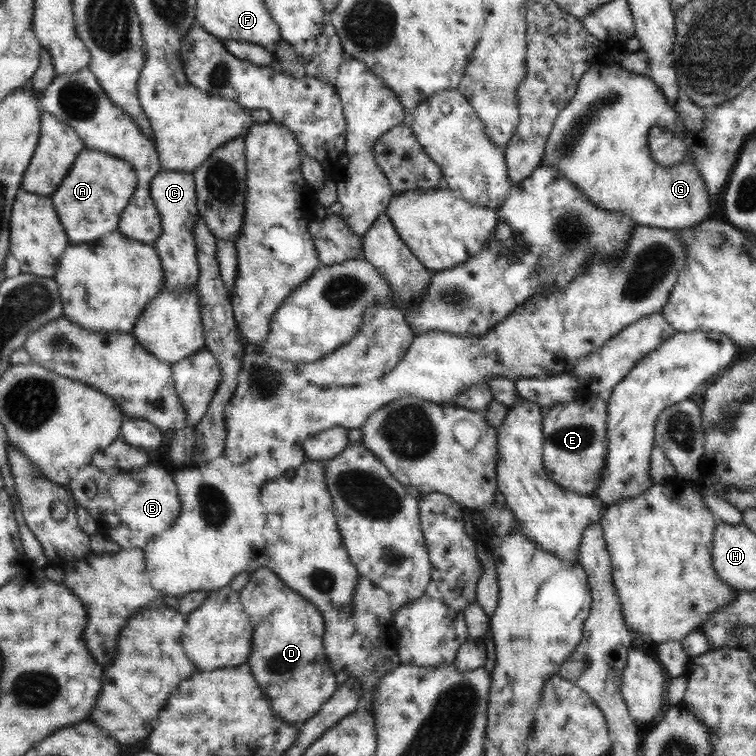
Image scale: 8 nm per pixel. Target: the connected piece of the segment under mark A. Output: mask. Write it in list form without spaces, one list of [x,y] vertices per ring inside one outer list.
[[[88,149],[78,155],[68,174],[52,194],[58,219],[72,243],[96,241],[117,231],[120,214],[137,187],[135,170],[125,160],[99,150]]]

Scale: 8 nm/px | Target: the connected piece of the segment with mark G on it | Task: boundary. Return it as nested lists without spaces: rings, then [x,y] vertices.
[[[600,58],[582,75],[575,95],[558,113],[541,164],[562,173],[594,206],[621,212],[638,225],[672,231],[694,228],[712,215],[707,186],[697,172],[693,158],[674,166],[660,166],[651,157],[647,136],[652,126],[664,127],[677,137],[683,137],[686,131],[678,113],[650,77],[632,73],[615,62],[603,62]]]

